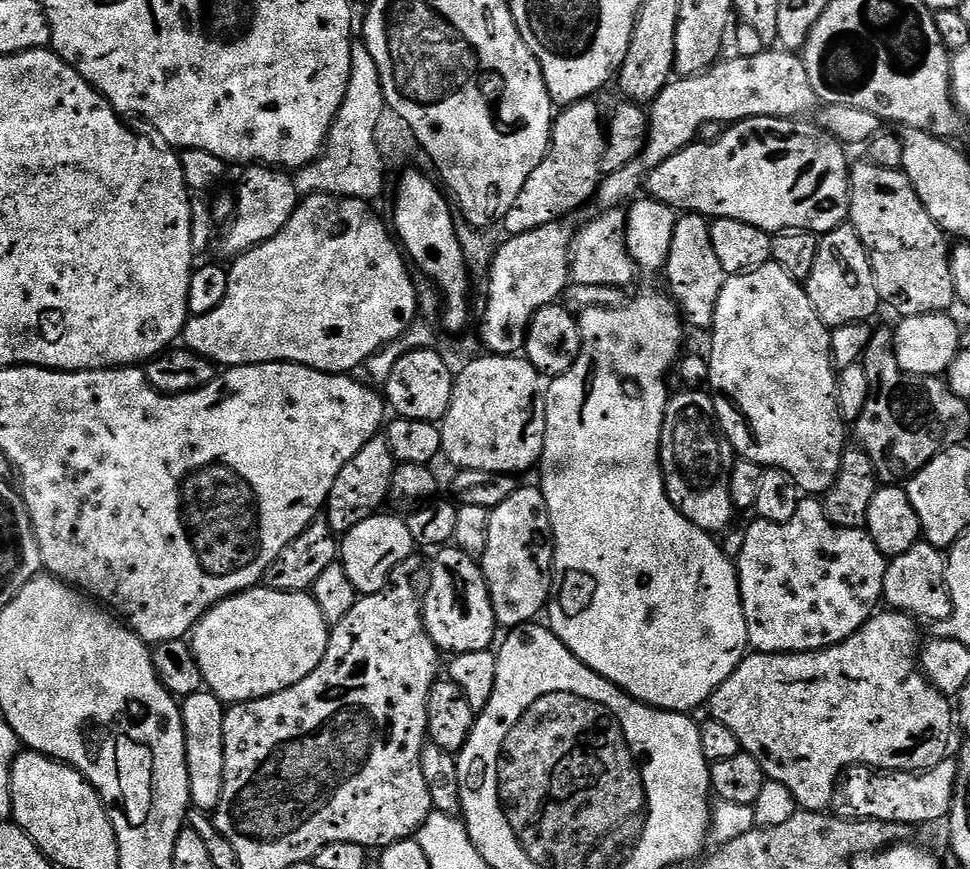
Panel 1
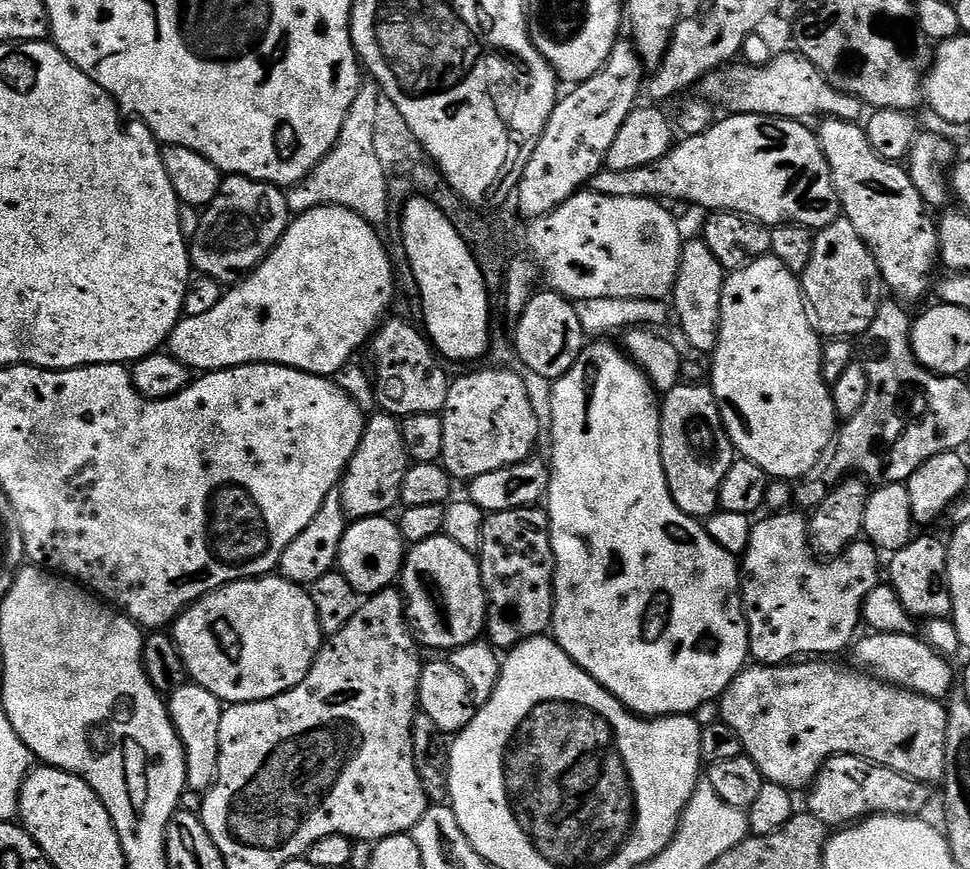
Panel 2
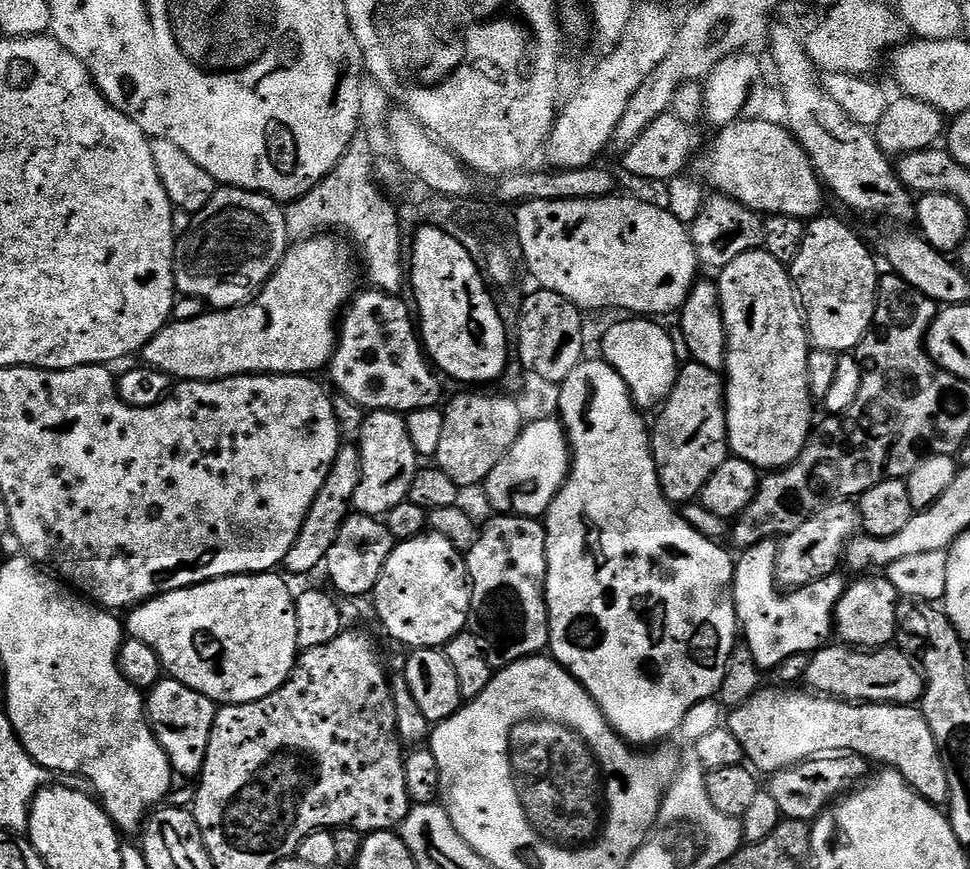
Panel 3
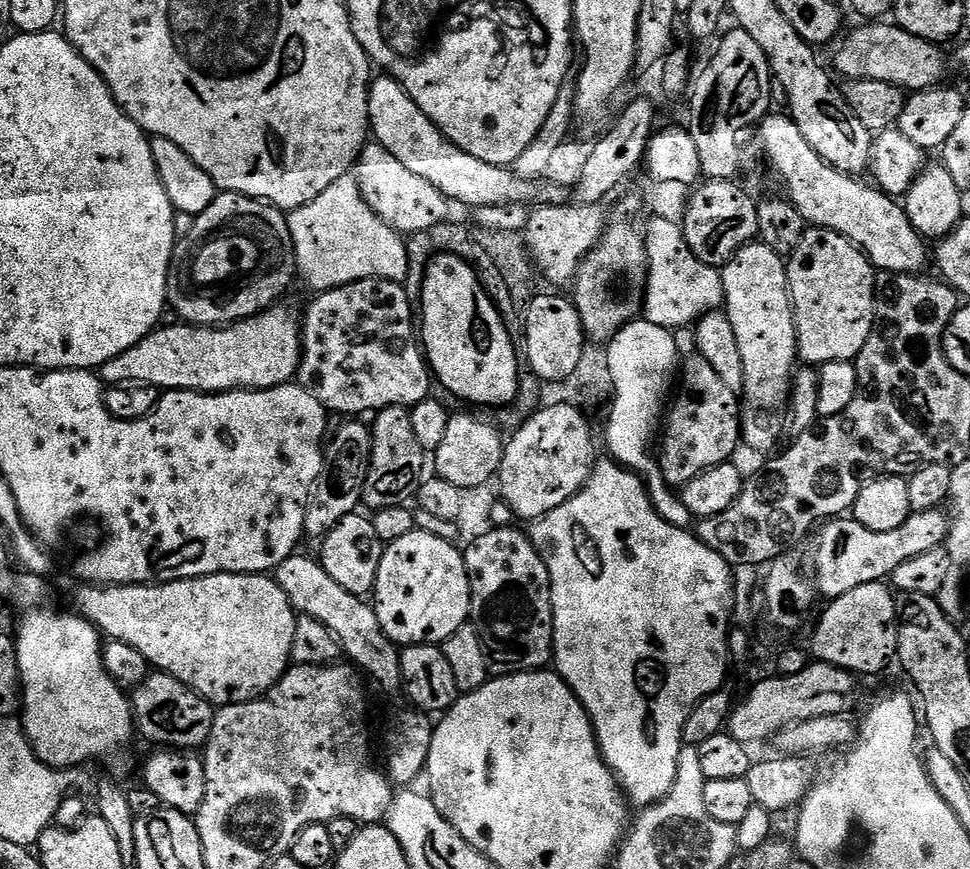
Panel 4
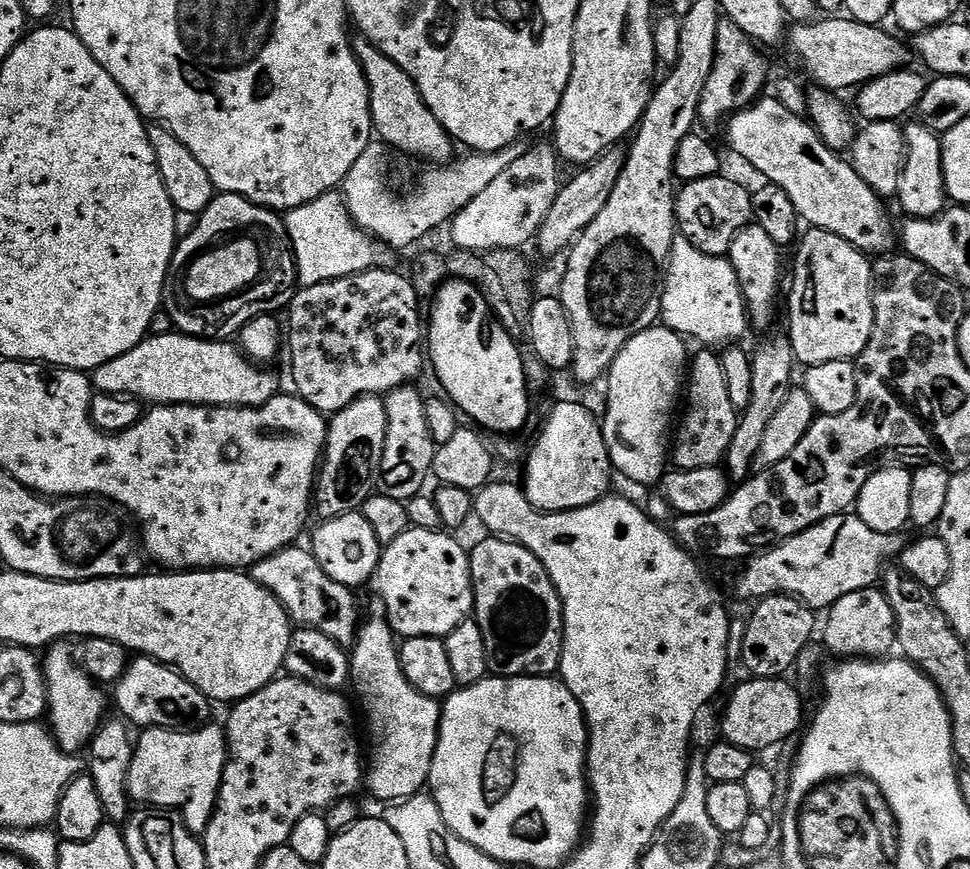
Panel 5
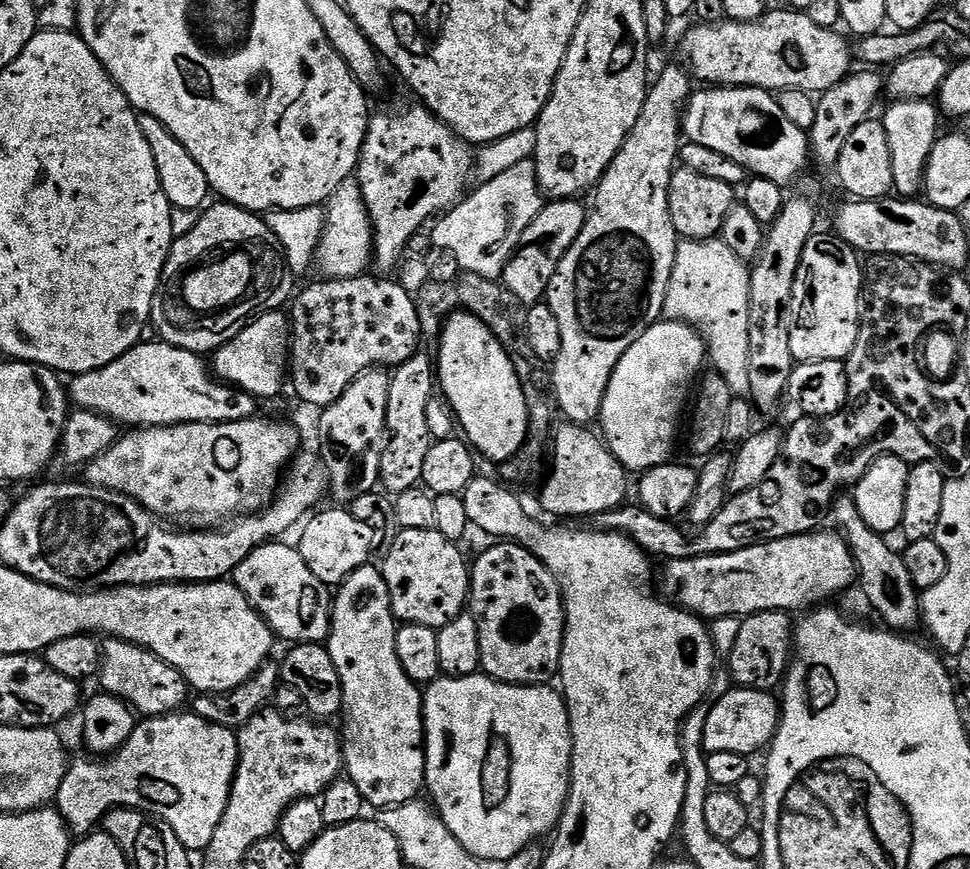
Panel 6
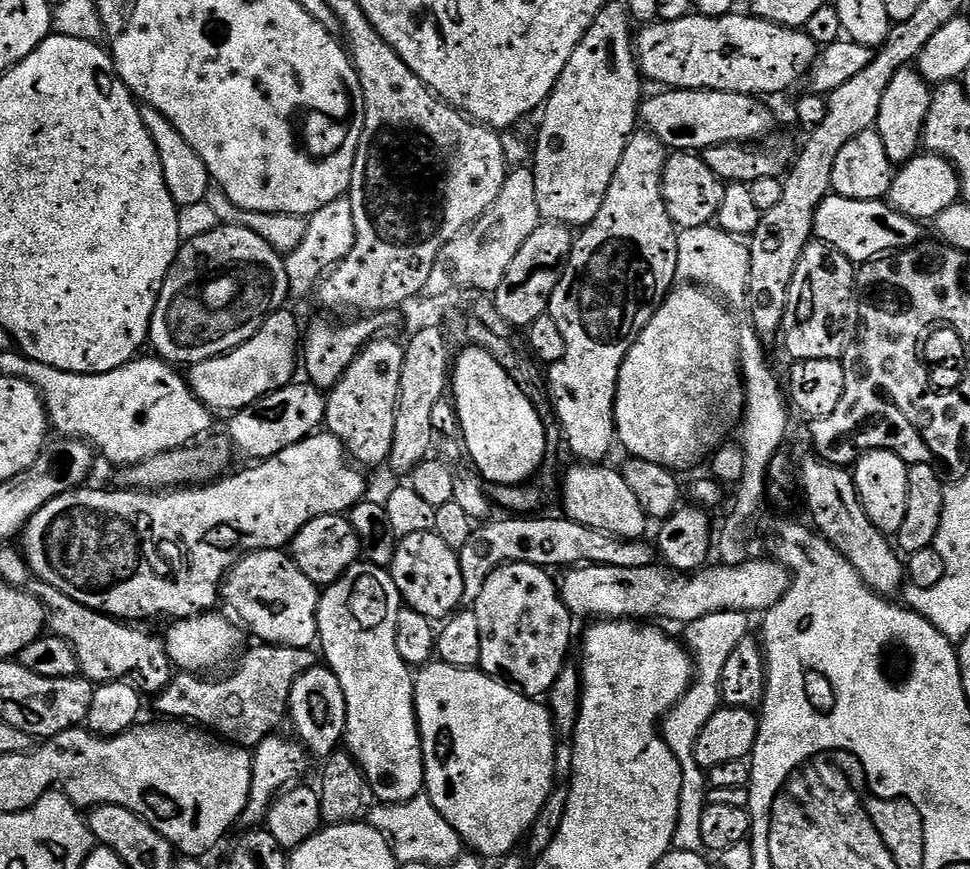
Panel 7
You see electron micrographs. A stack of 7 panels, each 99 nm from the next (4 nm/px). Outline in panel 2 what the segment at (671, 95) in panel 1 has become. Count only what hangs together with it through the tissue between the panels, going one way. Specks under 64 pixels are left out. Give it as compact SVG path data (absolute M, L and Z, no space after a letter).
M795 51L792 52L784 52L781 56L780 53L773 55L772 60L764 68L728 66L723 71L717 70L704 77L702 88L708 92L724 92L724 100L728 103L727 111L732 114L745 112L755 116L781 116L783 120L799 120L801 122L811 121L811 116L816 116L815 118L844 120L848 124L857 123L861 119L859 116L865 115L866 105L862 101L830 86L830 82L826 82L823 74L805 56L799 55Z

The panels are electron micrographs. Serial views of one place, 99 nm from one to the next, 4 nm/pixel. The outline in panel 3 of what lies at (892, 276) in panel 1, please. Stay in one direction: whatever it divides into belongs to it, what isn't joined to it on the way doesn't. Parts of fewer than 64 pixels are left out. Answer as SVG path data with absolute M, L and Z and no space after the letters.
M783 26L773 27L770 32L770 40L772 36L772 49L770 49L770 55L774 65L775 75L780 75L780 84L784 87L784 108L788 111L788 120L786 119L786 127L789 132L795 136L796 141L804 147L808 157L812 159L812 164L816 168L816 173L820 175L821 181L826 185L829 193L836 192L836 196L845 204L848 208L853 208L856 212L861 212L864 216L885 216L888 220L909 220L911 221L914 216L914 196L905 188L904 183L900 181L897 169L894 167L893 161L889 157L884 155L884 151L878 146L875 135L869 129L858 126L851 118L846 114L846 110L842 110L842 106L838 106L838 102L834 102L834 98L830 98L830 94L823 86L823 83L818 79L818 69L813 64L811 58L806 54L806 50L802 46L802 42L798 42L798 38L794 38L794 34Z

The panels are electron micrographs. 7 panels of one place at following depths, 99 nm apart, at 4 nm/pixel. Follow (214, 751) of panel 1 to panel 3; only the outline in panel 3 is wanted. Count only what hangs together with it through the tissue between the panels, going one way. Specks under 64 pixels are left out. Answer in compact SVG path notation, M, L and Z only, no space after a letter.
M165 678L147 693L146 707L152 733L158 738L162 750L166 750L173 773L177 777L199 777L210 750L210 734L214 730L218 705L210 698L198 694L198 690L190 690L190 686L182 682Z

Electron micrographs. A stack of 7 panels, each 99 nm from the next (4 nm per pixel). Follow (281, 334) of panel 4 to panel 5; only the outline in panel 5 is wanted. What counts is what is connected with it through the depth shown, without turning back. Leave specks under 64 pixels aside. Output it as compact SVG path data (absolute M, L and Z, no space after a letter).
M168 330L165 336L149 335L134 350L126 350L118 358L106 362L91 373L93 389L106 396L131 396L152 406L166 404L195 404L210 408L261 408L281 391L280 384L272 372L259 372L255 363L249 362L235 343L222 340L199 340L197 336L186 336Z

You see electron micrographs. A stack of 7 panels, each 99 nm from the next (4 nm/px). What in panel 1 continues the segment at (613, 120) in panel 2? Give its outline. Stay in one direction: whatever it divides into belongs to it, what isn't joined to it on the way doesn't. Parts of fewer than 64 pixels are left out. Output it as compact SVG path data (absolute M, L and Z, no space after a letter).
M595 99L578 100L563 109L564 112L552 121L552 138L548 142L548 152L538 162L522 194L514 198L514 206L506 210L502 228L508 236L526 234L547 224L563 221L563 216L580 208L588 199L597 195L602 179L606 124L600 121L600 108Z

